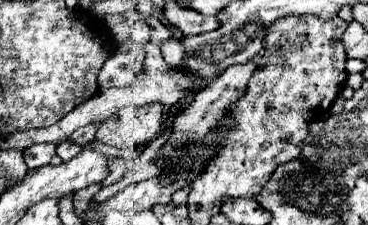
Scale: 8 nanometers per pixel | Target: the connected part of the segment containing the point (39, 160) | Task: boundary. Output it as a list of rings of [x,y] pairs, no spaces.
[[[40,143],[40,145],[32,145],[24,149],[24,161],[28,169],[38,169],[48,165],[50,159],[56,155],[56,147],[58,143]]]

